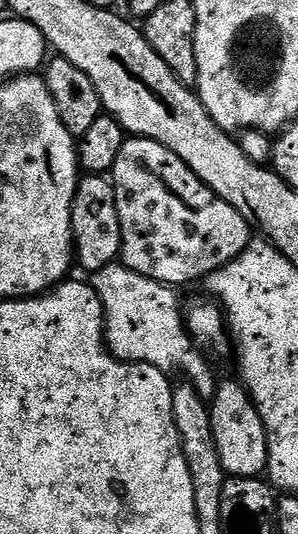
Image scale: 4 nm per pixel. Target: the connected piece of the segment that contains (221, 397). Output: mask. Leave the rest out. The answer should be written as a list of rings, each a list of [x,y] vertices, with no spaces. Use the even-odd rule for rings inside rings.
[[[222,381],[218,385],[209,408],[211,412],[211,428],[215,432],[215,448],[219,448],[219,460],[223,464],[226,475],[235,478],[256,478],[266,473],[269,464],[269,441],[263,420],[249,399],[249,392],[241,385],[240,381]]]

